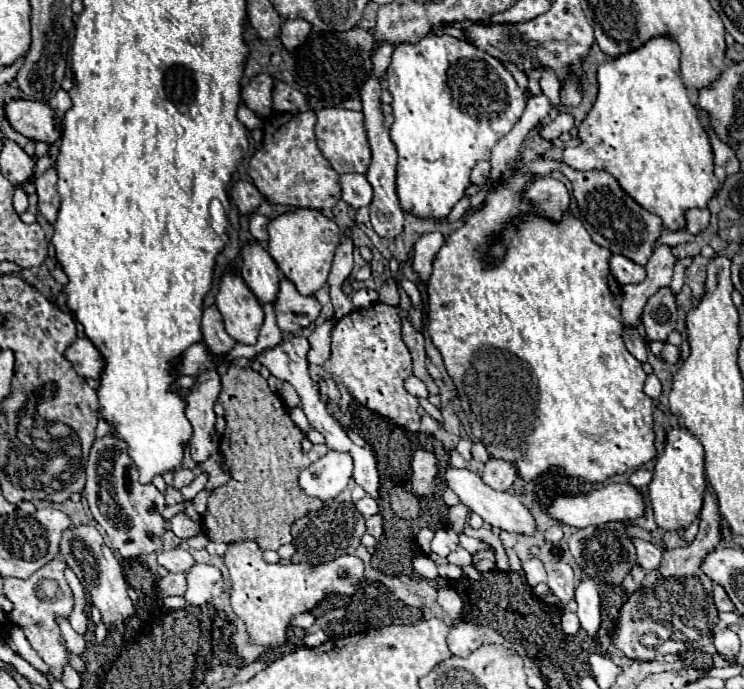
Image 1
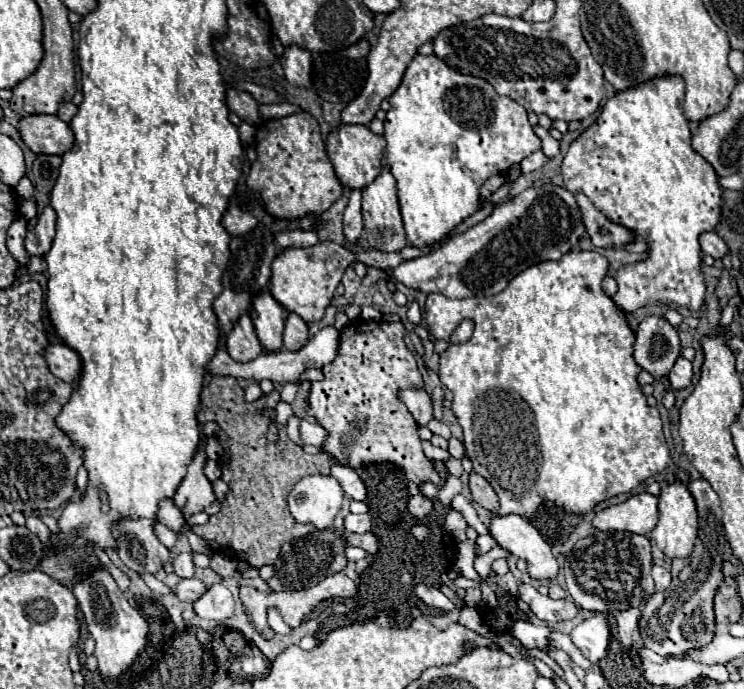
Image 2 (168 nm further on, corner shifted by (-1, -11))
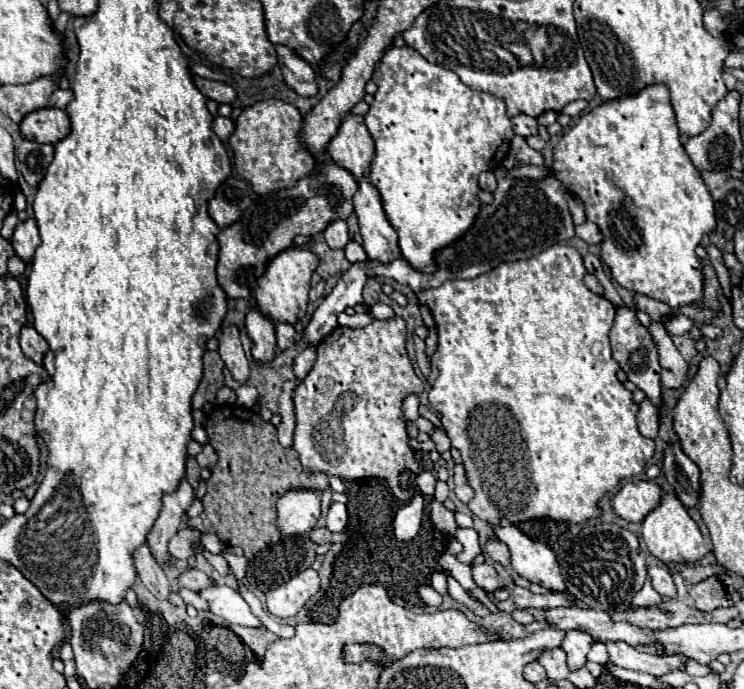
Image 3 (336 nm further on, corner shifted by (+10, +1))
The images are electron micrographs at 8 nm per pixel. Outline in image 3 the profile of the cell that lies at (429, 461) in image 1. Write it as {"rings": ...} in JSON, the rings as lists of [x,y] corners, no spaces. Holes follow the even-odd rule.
{"rings":[[[394,316],[388,320],[374,320],[364,328],[338,326],[328,334],[316,350],[316,362],[308,376],[300,380],[294,388],[294,412],[296,412],[296,432],[294,448],[308,472],[326,472],[340,476],[342,480],[356,478],[384,478],[390,484],[392,494],[408,502],[414,490],[400,488],[400,474],[404,470],[418,472],[418,462],[412,448],[408,446],[406,418],[402,414],[402,400],[408,394],[420,394],[424,384],[416,376],[412,362],[406,352],[406,324],[402,318]]]}

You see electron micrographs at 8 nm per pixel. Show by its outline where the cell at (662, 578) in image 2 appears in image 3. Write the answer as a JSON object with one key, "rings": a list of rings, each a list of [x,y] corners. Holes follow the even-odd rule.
{"rings":[[[648,566],[648,576],[652,580],[654,590],[664,598],[676,598],[676,586],[666,566]]]}

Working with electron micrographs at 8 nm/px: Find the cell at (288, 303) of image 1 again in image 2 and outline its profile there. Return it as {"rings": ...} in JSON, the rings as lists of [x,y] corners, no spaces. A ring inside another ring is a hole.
{"rings":[[[289,314],[285,320],[285,332],[283,332],[283,346],[285,350],[299,350],[307,344],[307,336],[309,336],[309,328],[307,324],[297,316],[297,314]]]}

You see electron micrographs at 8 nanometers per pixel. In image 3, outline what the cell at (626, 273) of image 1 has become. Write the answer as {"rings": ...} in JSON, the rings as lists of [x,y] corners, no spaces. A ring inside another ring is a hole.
{"rings":[[[650,84],[646,86],[644,90],[640,90],[638,94],[634,96],[628,96],[628,98],[616,98],[616,100],[606,100],[606,102],[600,102],[598,106],[594,106],[588,114],[584,114],[568,132],[562,134],[560,142],[556,144],[554,148],[554,164],[552,164],[552,174],[572,192],[576,194],[584,206],[586,206],[586,216],[588,220],[596,222],[604,234],[604,242],[602,242],[602,262],[610,268],[610,274],[612,278],[624,286],[626,290],[632,290],[632,292],[638,292],[638,294],[644,294],[648,298],[654,298],[654,300],[662,300],[666,304],[670,304],[672,308],[678,308],[678,306],[686,306],[686,304],[692,304],[696,300],[702,298],[702,266],[700,266],[700,260],[698,256],[694,254],[694,248],[702,242],[702,238],[706,234],[710,234],[714,228],[716,228],[716,216],[714,216],[714,202],[712,202],[712,196],[700,176],[700,172],[696,170],[696,166],[688,160],[688,154],[684,152],[684,146],[680,142],[680,130],[676,126],[676,116],[674,116],[674,110],[672,110],[672,104],[670,104],[670,90],[664,86],[664,84]]]}

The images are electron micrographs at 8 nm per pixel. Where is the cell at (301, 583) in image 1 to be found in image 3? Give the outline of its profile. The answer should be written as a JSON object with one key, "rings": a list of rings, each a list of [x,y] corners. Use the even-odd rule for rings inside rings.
{"rings":[[[308,568],[284,582],[282,586],[266,592],[268,612],[278,618],[296,616],[296,612],[320,590],[320,578],[314,568]]]}

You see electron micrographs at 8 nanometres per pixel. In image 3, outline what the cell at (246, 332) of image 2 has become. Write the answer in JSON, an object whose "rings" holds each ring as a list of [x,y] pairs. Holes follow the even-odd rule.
{"rings":[[[224,326],[220,336],[218,336],[218,342],[220,342],[218,352],[220,352],[224,364],[232,372],[234,380],[244,384],[248,374],[250,374],[250,366],[248,366],[248,360],[244,356],[244,350],[242,350],[238,326]]]}

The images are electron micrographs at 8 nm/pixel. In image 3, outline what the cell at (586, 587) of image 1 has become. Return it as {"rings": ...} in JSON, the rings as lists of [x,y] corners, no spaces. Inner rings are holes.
{"rings":[[[568,630],[566,632],[564,642],[562,642],[562,650],[566,652],[568,666],[572,670],[586,664],[586,654],[590,652],[592,644],[594,644],[594,640],[586,632],[580,632],[580,630]]]}

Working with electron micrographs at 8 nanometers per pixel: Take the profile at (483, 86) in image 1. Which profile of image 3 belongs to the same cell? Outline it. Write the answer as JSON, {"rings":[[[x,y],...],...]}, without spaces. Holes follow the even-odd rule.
{"rings":[[[392,46],[374,72],[372,82],[378,86],[378,92],[366,114],[366,126],[376,142],[370,182],[378,188],[384,212],[398,232],[402,256],[414,268],[432,272],[434,252],[452,244],[452,240],[460,238],[472,226],[482,206],[478,200],[478,174],[502,166],[510,150],[510,140],[516,136],[512,118],[506,112],[504,100],[466,86],[456,72],[428,62],[408,46]]]}

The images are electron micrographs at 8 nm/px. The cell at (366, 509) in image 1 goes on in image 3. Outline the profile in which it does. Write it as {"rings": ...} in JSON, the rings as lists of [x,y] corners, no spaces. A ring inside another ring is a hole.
{"rings":[[[334,502],[330,506],[328,518],[326,518],[326,526],[330,532],[342,532],[348,524],[348,508],[342,502]]]}

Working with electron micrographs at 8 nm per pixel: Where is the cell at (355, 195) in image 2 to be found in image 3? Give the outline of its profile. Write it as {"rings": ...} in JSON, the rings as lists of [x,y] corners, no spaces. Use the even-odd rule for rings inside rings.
{"rings":[[[332,220],[324,230],[324,238],[330,248],[344,248],[350,240],[346,220]]]}

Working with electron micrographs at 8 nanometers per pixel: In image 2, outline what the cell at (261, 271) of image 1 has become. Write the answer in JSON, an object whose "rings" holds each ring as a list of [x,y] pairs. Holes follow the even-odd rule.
{"rings":[[[263,292],[253,300],[251,320],[255,326],[255,334],[267,352],[277,352],[283,348],[285,310],[279,302],[273,300],[269,292]]]}

